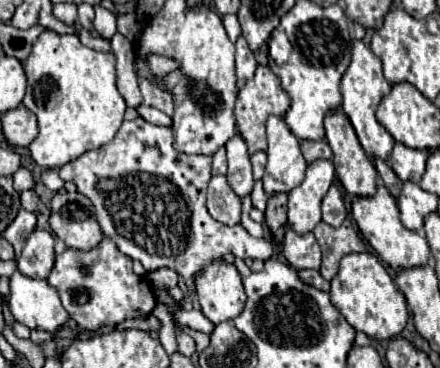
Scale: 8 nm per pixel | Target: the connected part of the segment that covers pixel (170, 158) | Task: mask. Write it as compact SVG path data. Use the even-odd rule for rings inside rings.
M136 117L132 121L124 121L116 137L106 147L84 153L82 157L60 167L58 173L64 181L72 181L76 189L94 203L102 233L110 237L126 257L140 261L146 271L168 267L182 277L194 277L212 259L220 259L230 251L242 259L270 259L274 255L274 245L270 241L252 237L242 225L228 227L210 217L204 205L206 185L212 177L210 169L210 155L188 155L176 151L174 133L170 127L158 127L144 121L142 117Z

